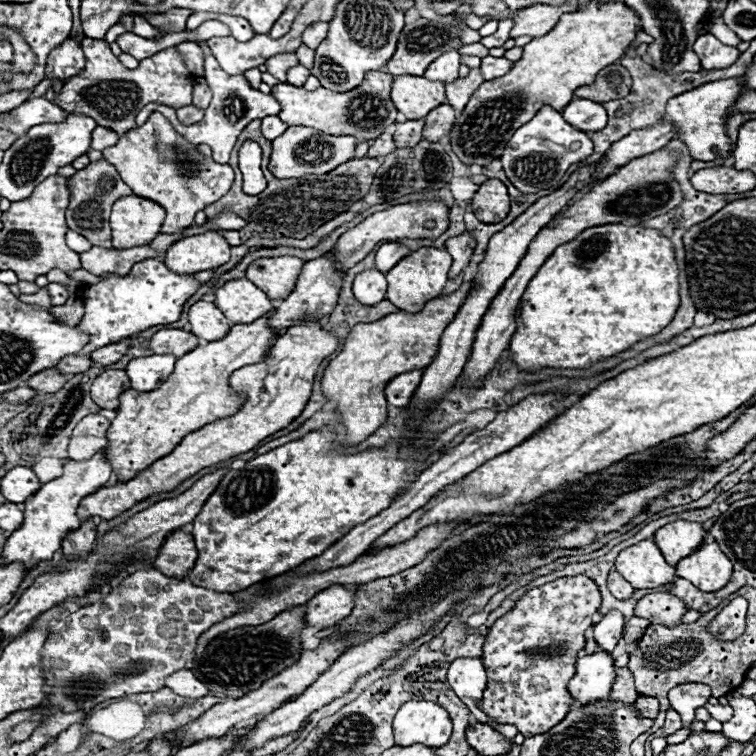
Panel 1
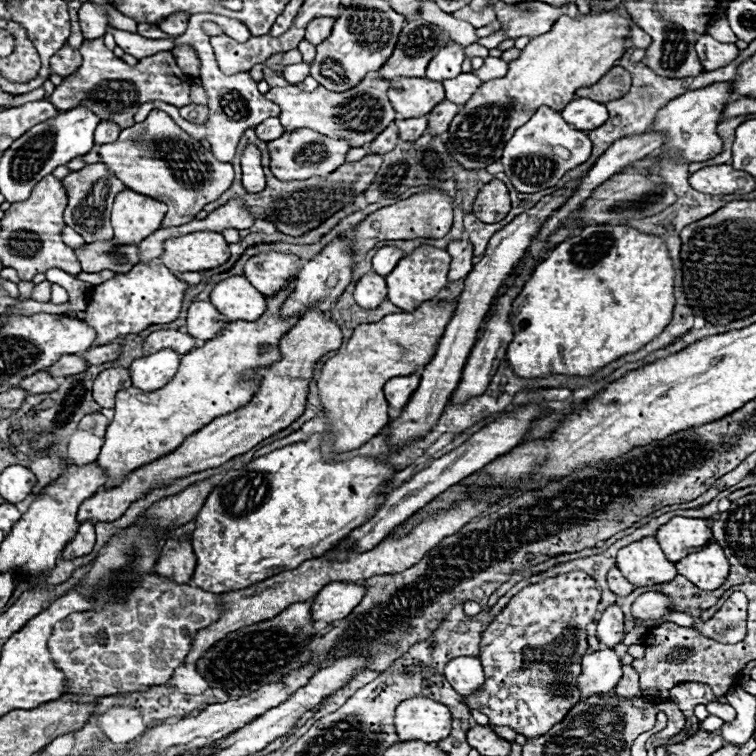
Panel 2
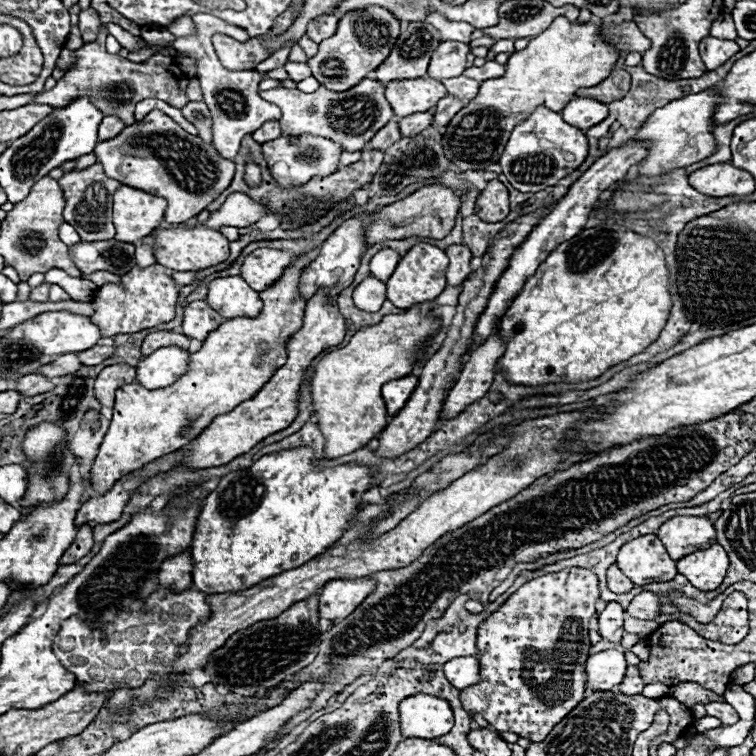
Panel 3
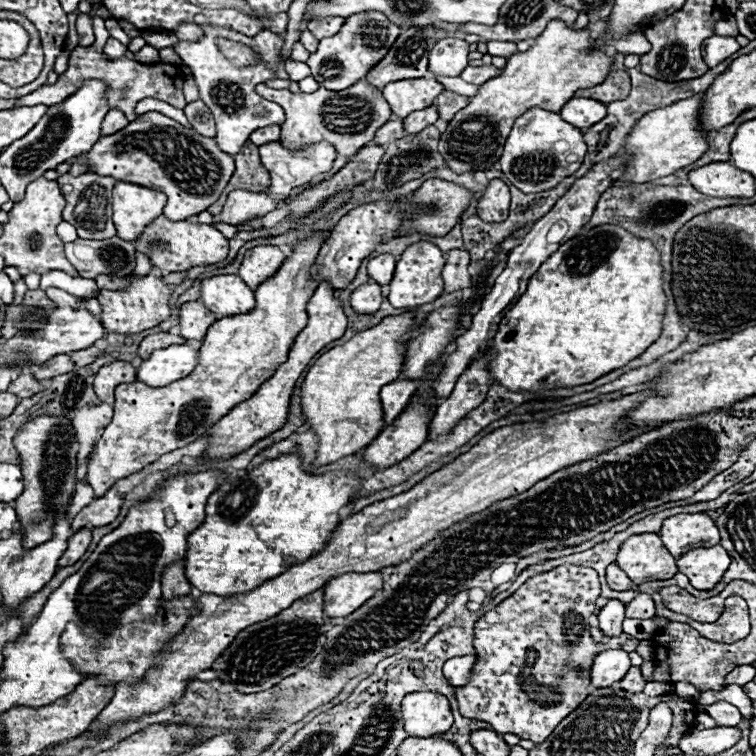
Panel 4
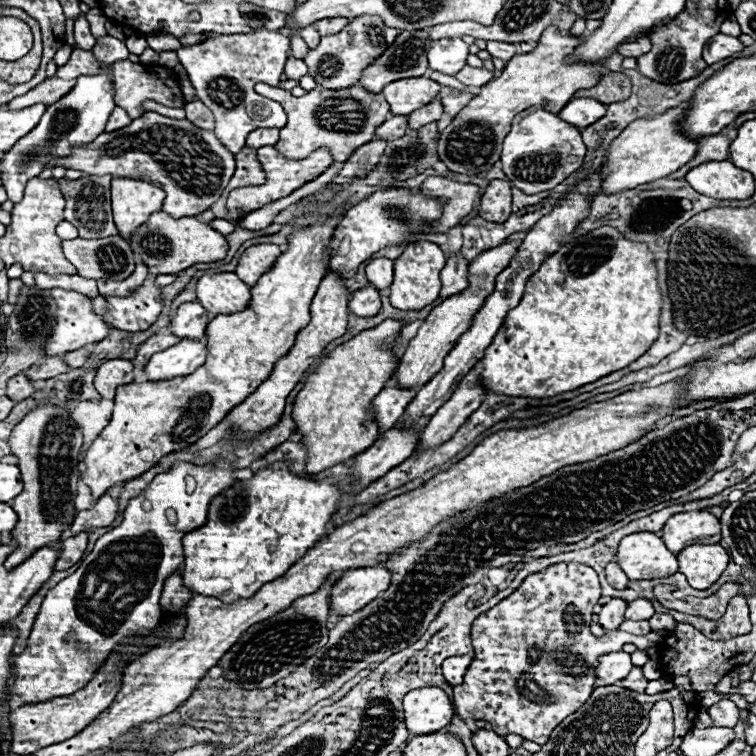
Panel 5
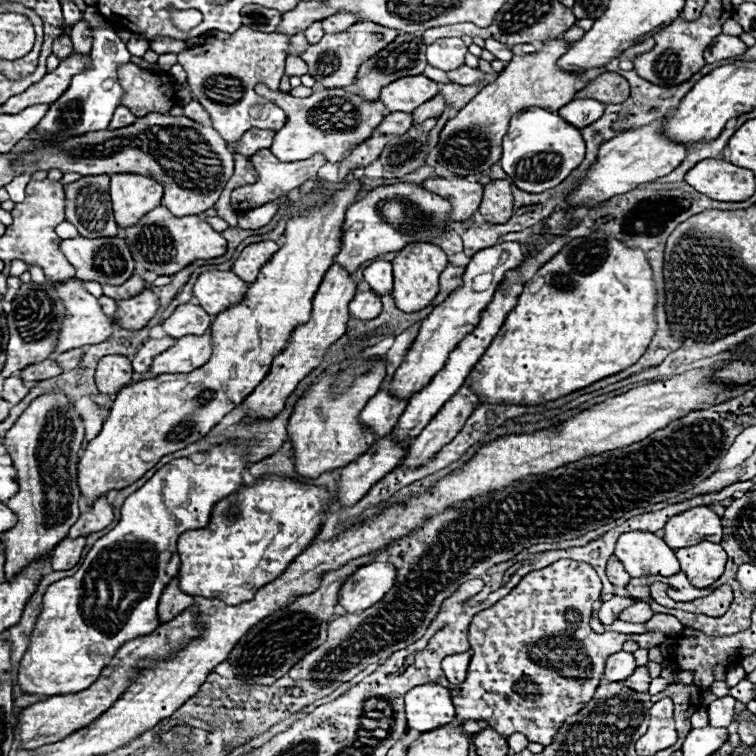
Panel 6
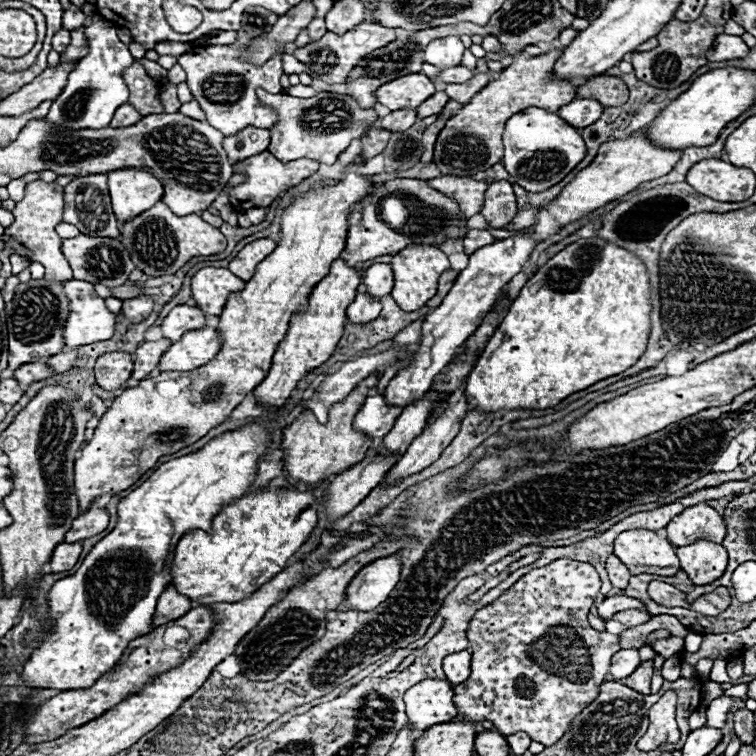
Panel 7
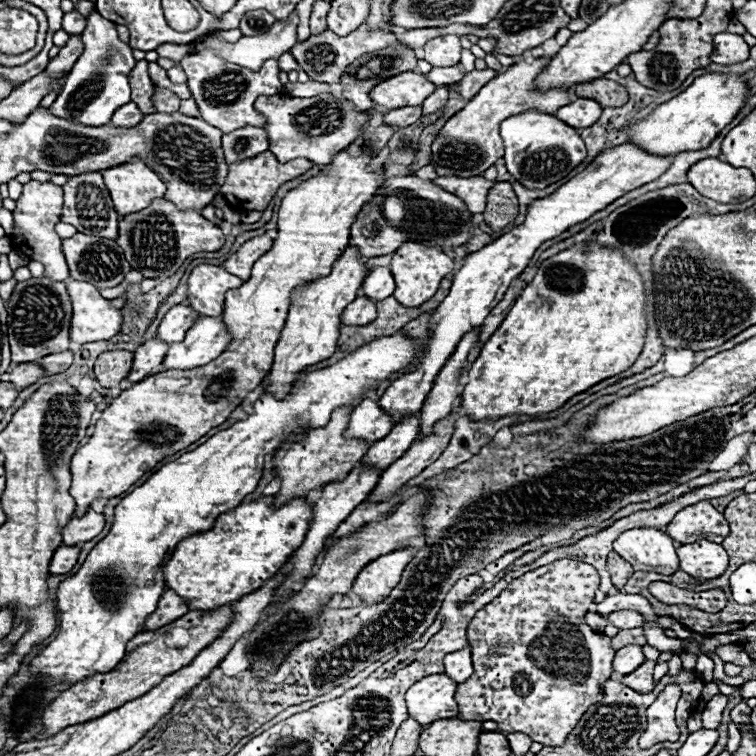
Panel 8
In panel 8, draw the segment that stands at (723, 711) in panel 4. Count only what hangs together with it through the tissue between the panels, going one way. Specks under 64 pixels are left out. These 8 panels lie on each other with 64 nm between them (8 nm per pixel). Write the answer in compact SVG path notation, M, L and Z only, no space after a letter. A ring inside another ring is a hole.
M718 694L714 696L708 704L706 704L706 710L702 712L702 728L718 728L720 722L722 722L722 712L728 704L728 696L724 694Z

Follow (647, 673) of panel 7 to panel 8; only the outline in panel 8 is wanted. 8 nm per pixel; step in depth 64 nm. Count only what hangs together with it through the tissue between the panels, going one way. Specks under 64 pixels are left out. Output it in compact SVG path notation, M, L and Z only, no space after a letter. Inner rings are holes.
M646 660L644 664L640 664L640 668L630 672L628 676L624 676L620 682L626 684L628 688L634 688L636 692L650 692L654 688L654 682L652 682L654 666L656 666L654 660Z

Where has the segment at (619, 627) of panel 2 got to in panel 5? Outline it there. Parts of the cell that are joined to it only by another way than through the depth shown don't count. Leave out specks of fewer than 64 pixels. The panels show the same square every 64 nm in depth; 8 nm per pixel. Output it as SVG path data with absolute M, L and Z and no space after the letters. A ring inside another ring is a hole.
M612 598L608 604L602 606L600 616L600 626L606 630L618 630L618 626L624 622L624 608L626 602L620 598Z

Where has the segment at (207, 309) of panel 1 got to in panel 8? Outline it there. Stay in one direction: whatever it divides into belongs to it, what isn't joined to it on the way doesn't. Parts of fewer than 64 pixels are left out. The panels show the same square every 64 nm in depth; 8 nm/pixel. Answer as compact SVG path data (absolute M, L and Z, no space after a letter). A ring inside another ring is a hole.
M184 304L170 308L158 326L158 338L168 344L180 342L184 338L186 330L190 328L190 324L194 324L194 320L198 320L198 316L200 316L198 312L194 312L190 306L184 306Z

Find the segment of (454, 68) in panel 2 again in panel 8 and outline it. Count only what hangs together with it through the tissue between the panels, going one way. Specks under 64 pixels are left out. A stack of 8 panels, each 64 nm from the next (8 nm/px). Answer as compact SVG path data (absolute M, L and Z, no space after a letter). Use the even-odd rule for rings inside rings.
M454 34L448 36L440 36L440 38L432 38L426 46L424 46L424 60L430 62L432 66L456 66L460 62L460 38Z

